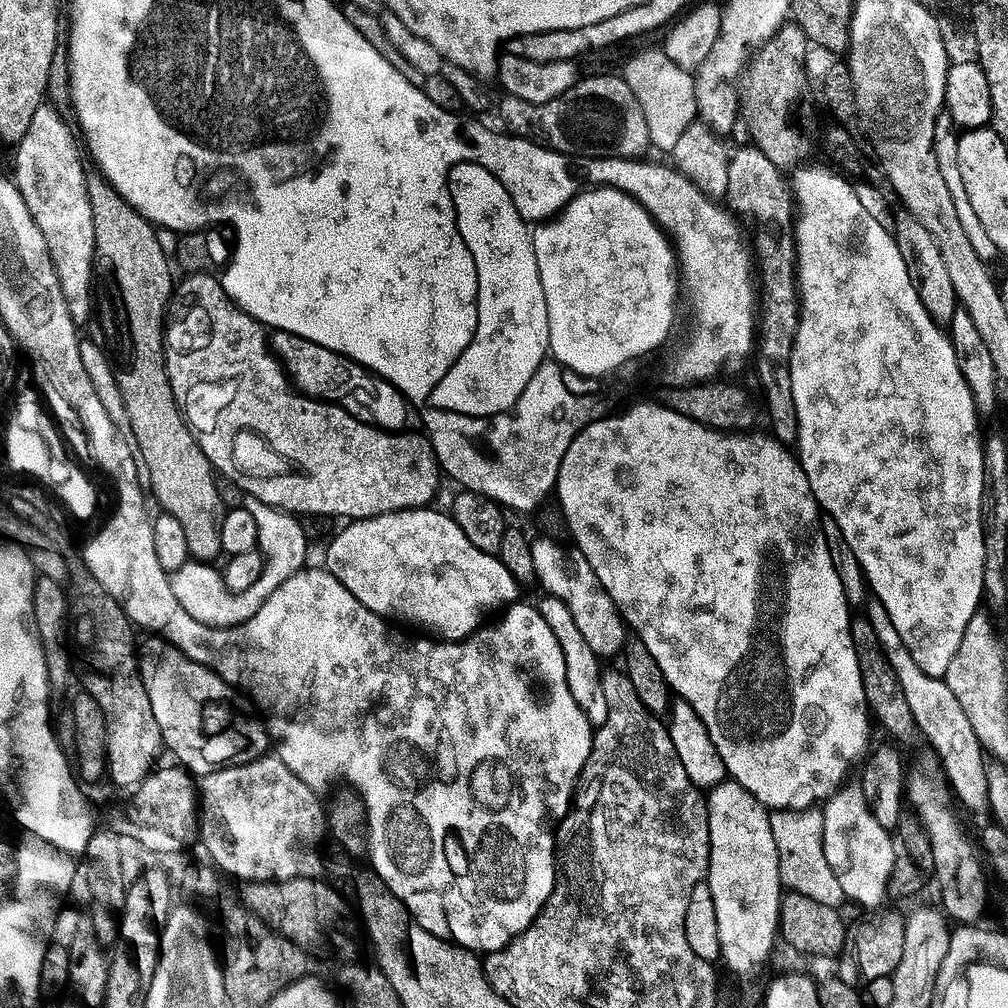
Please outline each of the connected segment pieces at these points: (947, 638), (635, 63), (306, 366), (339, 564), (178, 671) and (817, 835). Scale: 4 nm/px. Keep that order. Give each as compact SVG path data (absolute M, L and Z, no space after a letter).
M799 167L795 170L791 177L792 194L796 198L796 282L800 286L800 325L797 328L796 344L793 346L792 360L790 367L793 378L793 396L794 406L797 407L798 426L800 427L800 438L798 443L798 459L800 465L804 467L806 478L810 482L810 490L812 497L816 499L816 503L820 507L821 513L825 517L828 516L836 523L836 528L840 531L839 539L848 547L854 556L858 558L860 569L864 572L864 578L867 581L871 593L875 599L880 600L882 606L889 612L890 622L901 636L902 642L905 643L906 650L913 656L914 662L922 668L922 670L930 676L944 678L947 677L950 670L950 662L954 662L954 654L958 654L958 650L964 641L966 630L970 626L972 619L981 611L980 599L986 596L984 584L984 567L986 566L986 546L984 545L984 522L983 522L983 478L984 474L984 450L985 445L980 440L980 425L982 420L976 413L974 398L971 396L970 386L967 385L966 378L963 377L962 370L958 366L958 358L955 356L955 346L949 339L949 333L945 331L941 325L934 323L930 318L930 314L926 314L926 306L922 306L922 298L918 298L918 290L914 286L914 282L910 278L910 270L906 266L906 262L902 258L902 250L900 249L897 237L891 232L882 230L882 226L878 226L878 218L873 218L866 211L866 206L862 206L862 202L858 198L855 187L850 183L847 184L839 171L828 168L808 168Z
M664 50L644 52L634 57L622 76L627 80L630 90L634 90L634 98L638 98L642 114L646 114L652 148L671 154L682 139L682 134L686 134L686 130L690 130L690 126L698 120L696 76L672 62Z
M275 331L270 338L270 350L282 361L291 383L303 395L326 404L337 404L350 415L358 417L363 424L379 426L385 430L403 429L400 428L404 424L403 414L384 412L380 405L380 395L383 394L385 385L378 382L377 377L361 364L354 363L334 350L326 350L326 346L318 346L318 342L310 342L289 332Z
M417 508L410 512L391 512L385 516L376 516L372 520L354 520L341 527L332 536L328 548L326 570L366 610L383 616L389 622L405 620L408 624L417 624L425 628L425 633L448 642L467 640L485 627L491 612L499 613L521 599L522 585L502 566L497 557L478 550L462 534L462 530L452 520L451 515L432 512L428 508Z
M148 638L145 644L143 641L138 667L142 682L146 686L146 694L150 694L154 718L158 718L158 726L164 735L165 749L169 753L173 752L180 760L192 760L186 764L186 768L193 777L203 778L215 771L231 768L232 765L252 763L269 755L268 725L262 719L255 703L245 693L223 680L218 673L194 662L186 654L173 648L169 641L159 638Z
M823 811L776 812L774 824L780 855L780 877L785 889L814 898L814 902L822 902L822 906L840 908L846 897L834 870L830 870L830 862L826 862Z

